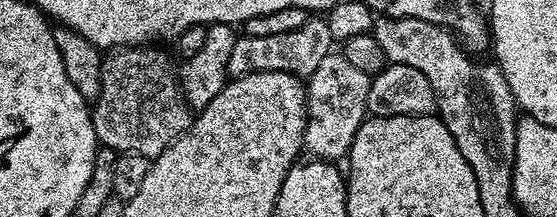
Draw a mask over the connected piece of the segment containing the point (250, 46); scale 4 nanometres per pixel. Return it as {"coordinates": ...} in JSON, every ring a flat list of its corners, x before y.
{"coordinates":[[324,18,306,19,299,30,287,34,271,34,267,38,255,38,244,34,238,35,235,50,231,50,229,59,229,76,236,78,252,72,290,72,292,76,307,78,327,58,335,48,331,30,327,30]]}

